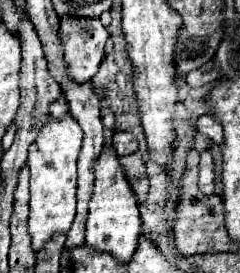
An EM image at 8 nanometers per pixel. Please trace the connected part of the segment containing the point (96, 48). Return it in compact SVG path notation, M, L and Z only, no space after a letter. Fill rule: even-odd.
M61 18L61 42L65 46L65 62L67 62L67 72L73 80L77 82L87 82L91 80L99 64L105 56L105 42L109 38L107 28L101 24L99 18Z

